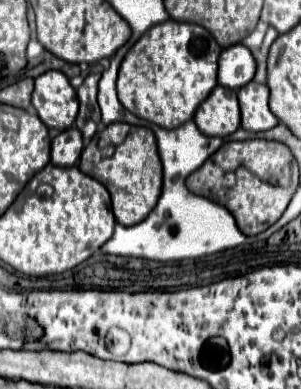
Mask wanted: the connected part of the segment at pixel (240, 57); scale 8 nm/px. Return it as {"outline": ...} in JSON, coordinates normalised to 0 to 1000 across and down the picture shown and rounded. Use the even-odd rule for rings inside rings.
{"outline":[[[777,113],[738,129],[724,165],[731,221],[791,231],[844,201],[844,185],[850,185],[850,159],[837,149],[837,134],[811,113]]]}

